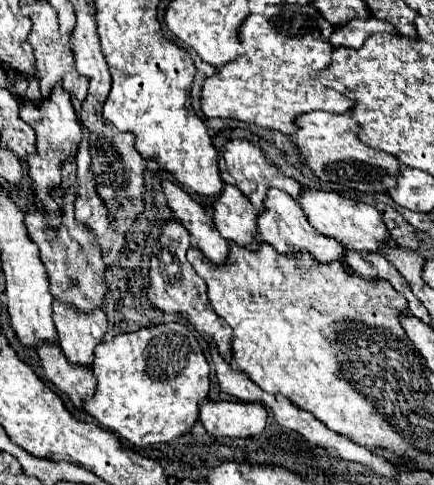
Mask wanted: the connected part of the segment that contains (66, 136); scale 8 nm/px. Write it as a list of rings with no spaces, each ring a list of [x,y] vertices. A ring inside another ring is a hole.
[[[54,89],[54,93],[50,93],[50,101],[46,101],[42,97],[42,105],[38,105],[38,109],[34,109],[34,105],[20,105],[20,117],[34,127],[36,131],[36,145],[38,145],[38,153],[34,153],[34,157],[26,157],[28,163],[28,175],[32,179],[32,189],[38,195],[40,203],[46,207],[48,211],[48,225],[50,227],[60,227],[58,223],[58,205],[52,201],[50,197],[50,189],[56,187],[60,183],[60,165],[66,159],[72,159],[78,151],[78,143],[82,139],[82,127],[78,125],[74,107],[70,103],[70,97],[66,97],[66,93],[62,93],[62,89]]]

